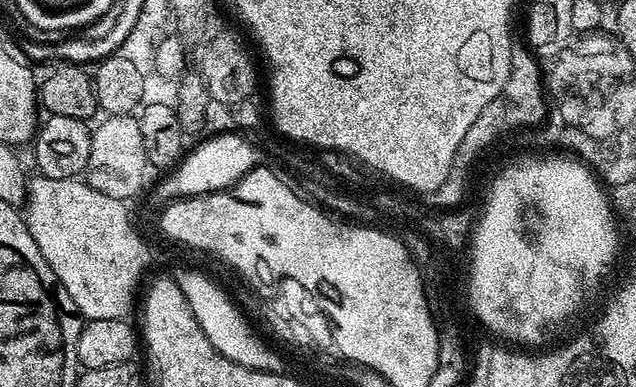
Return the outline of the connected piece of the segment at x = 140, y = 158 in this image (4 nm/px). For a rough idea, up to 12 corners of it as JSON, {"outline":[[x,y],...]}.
{"outline":[[132,115],[92,132],[88,185],[130,201],[149,172]]}

